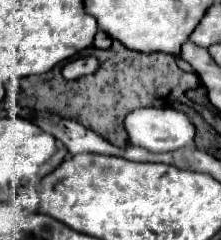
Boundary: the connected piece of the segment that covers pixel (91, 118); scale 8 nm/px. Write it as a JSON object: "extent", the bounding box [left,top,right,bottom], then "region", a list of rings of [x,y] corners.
{"extent":[21,41,199,147],"region":[[[113,41],[109,49],[85,49],[87,55],[95,55],[101,67],[93,75],[79,77],[75,81],[65,81],[61,77],[61,69],[55,67],[45,75],[21,79],[21,95],[29,101],[27,107],[35,111],[49,111],[67,119],[75,119],[87,129],[99,133],[103,139],[109,139],[117,147],[125,147],[127,133],[123,127],[123,119],[127,113],[137,107],[155,107],[159,99],[171,97],[171,93],[183,93],[187,89],[195,89],[199,85],[197,75],[185,73],[177,67],[175,57],[169,53],[139,53],[127,49],[123,43]]]}

